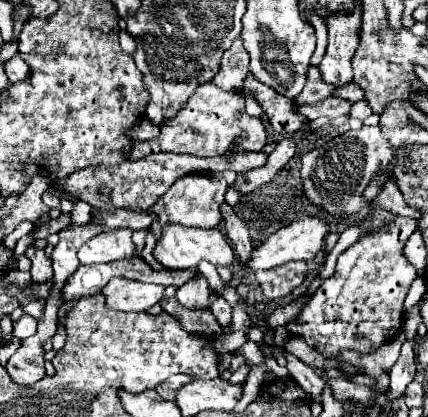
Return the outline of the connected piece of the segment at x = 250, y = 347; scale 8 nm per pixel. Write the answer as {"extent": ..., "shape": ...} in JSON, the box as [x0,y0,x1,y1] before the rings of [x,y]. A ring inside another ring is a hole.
{"extent":[234,341,264,365],"shape":[[[246,341],[240,349],[236,349],[234,351],[236,355],[242,355],[244,359],[248,359],[250,363],[254,363],[254,365],[260,365],[262,361],[264,361],[264,357],[262,357],[262,353],[258,351],[258,345],[254,343],[254,341]]]}

